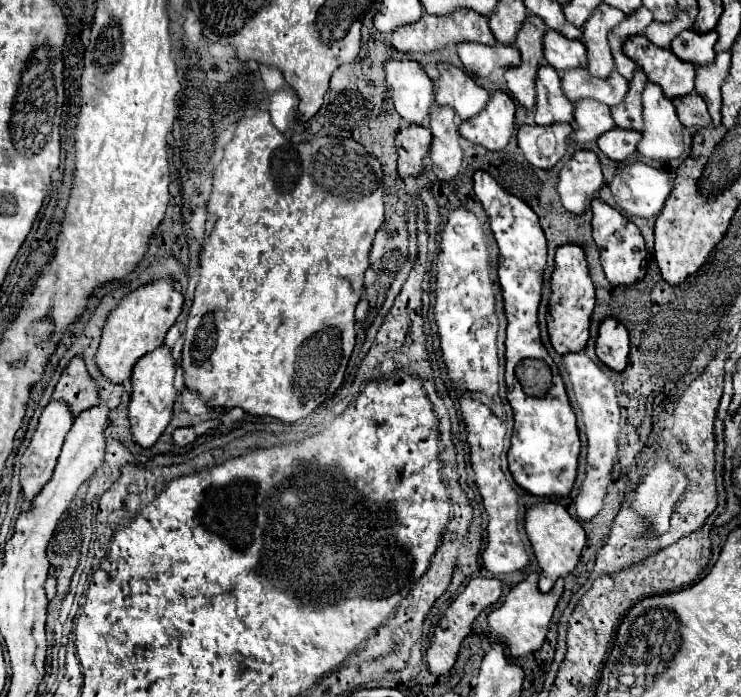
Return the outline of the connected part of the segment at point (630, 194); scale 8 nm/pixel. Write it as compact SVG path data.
M636 162L622 168L610 190L620 208L624 208L632 216L652 218L658 216L666 198L672 192L672 178L648 164Z

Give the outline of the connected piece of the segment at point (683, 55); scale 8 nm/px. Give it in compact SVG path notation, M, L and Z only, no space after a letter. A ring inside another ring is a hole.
M686 30L682 32L678 38L674 38L670 50L686 62L692 62L696 66L708 66L714 62L716 52L714 52L714 44L718 40L716 32L706 32L706 34L698 34L694 30Z

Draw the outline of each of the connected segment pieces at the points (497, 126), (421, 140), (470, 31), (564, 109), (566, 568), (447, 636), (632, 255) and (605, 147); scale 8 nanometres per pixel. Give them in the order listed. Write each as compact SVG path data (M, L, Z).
M496 92L478 116L462 122L460 136L490 152L504 150L514 134L514 116L516 106L512 98L504 92Z
M410 126L402 128L396 136L398 146L398 172L400 178L420 176L424 172L424 158L430 152L432 134L428 128L422 126Z
M460 10L450 16L422 14L422 18L416 24L402 26L396 32L392 32L390 40L392 40L392 46L400 52L436 52L440 48L446 48L448 44L460 44L460 42L478 42L486 46L496 44L494 34L490 32L490 26L488 26L488 18L478 16L472 10Z
M542 66L536 80L536 124L558 124L572 122L574 106L564 96L560 76L552 66Z
M542 502L532 506L526 512L526 534L532 542L534 554L538 558L538 564L542 568L542 576L540 576L540 590L542 592L550 592L550 588L554 586L554 582L558 578L568 576L580 562L580 554L586 546L586 534L584 528L580 526L580 522L576 522L562 504L558 502Z
M474 578L468 582L468 586L464 588L464 592L450 604L450 608L442 614L438 626L436 626L436 634L434 640L426 652L426 660L428 660L428 670L432 674L448 674L450 668L456 662L460 644L464 642L464 638L470 634L470 626L474 622L474 618L486 610L488 606L496 604L498 598L502 596L502 582L498 578Z
M600 198L592 200L592 212L594 212L592 236L600 248L600 262L608 282L618 286L618 284L634 284L642 280L646 274L646 244L638 226Z
M614 128L598 138L598 148L614 162L624 162L626 158L636 154L636 146L642 140L640 132L634 130L622 130Z

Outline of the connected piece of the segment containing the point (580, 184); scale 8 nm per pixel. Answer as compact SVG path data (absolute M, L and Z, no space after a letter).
M576 152L558 174L558 194L566 210L586 212L586 204L602 186L602 168L594 152Z

